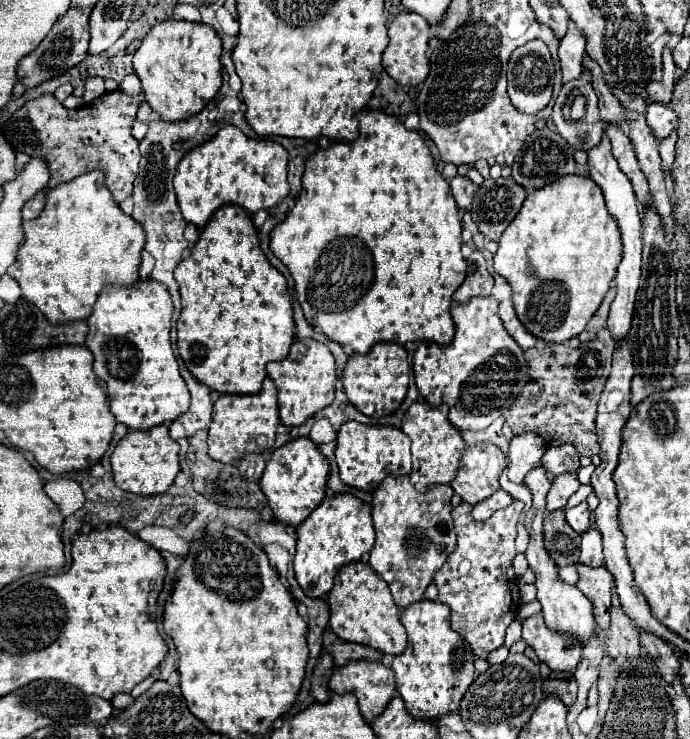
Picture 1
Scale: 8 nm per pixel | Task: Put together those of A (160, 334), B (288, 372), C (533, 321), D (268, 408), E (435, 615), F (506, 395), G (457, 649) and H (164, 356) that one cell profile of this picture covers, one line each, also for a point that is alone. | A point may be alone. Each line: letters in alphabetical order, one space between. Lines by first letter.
A H
B
C
D
E G
F

